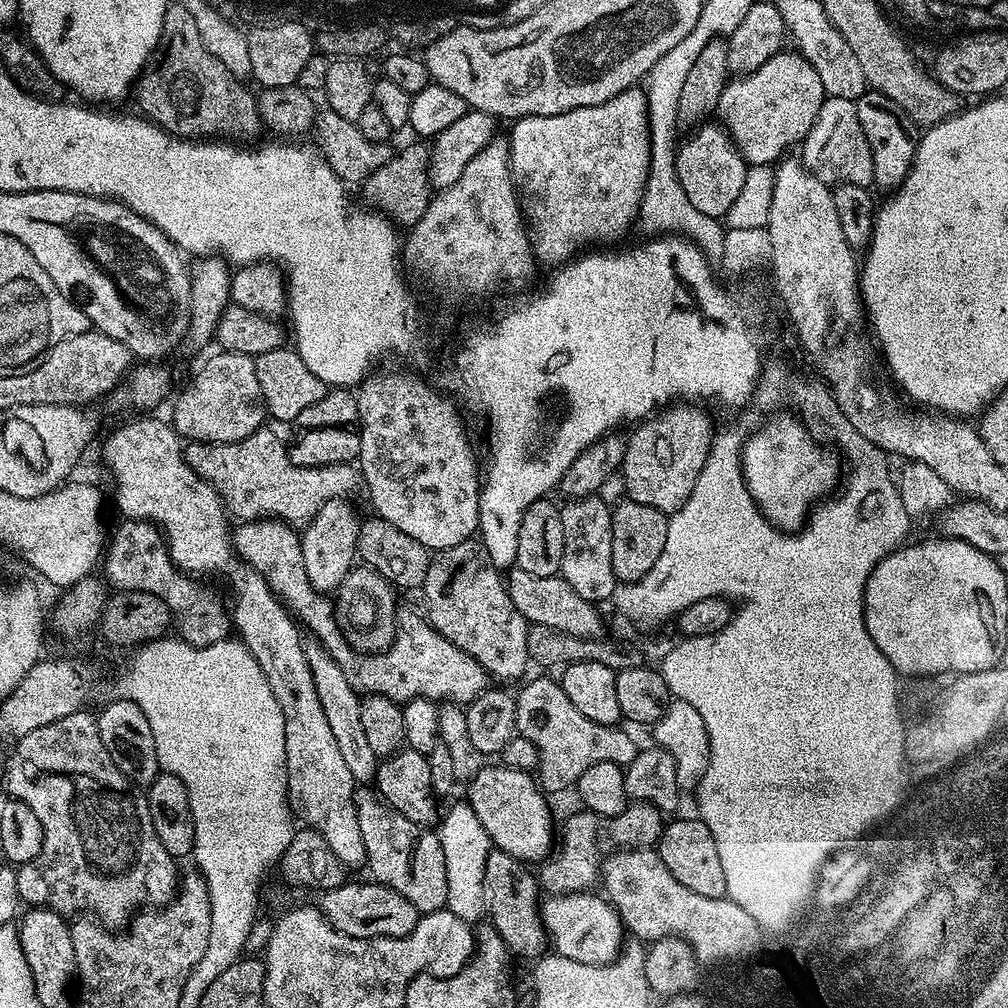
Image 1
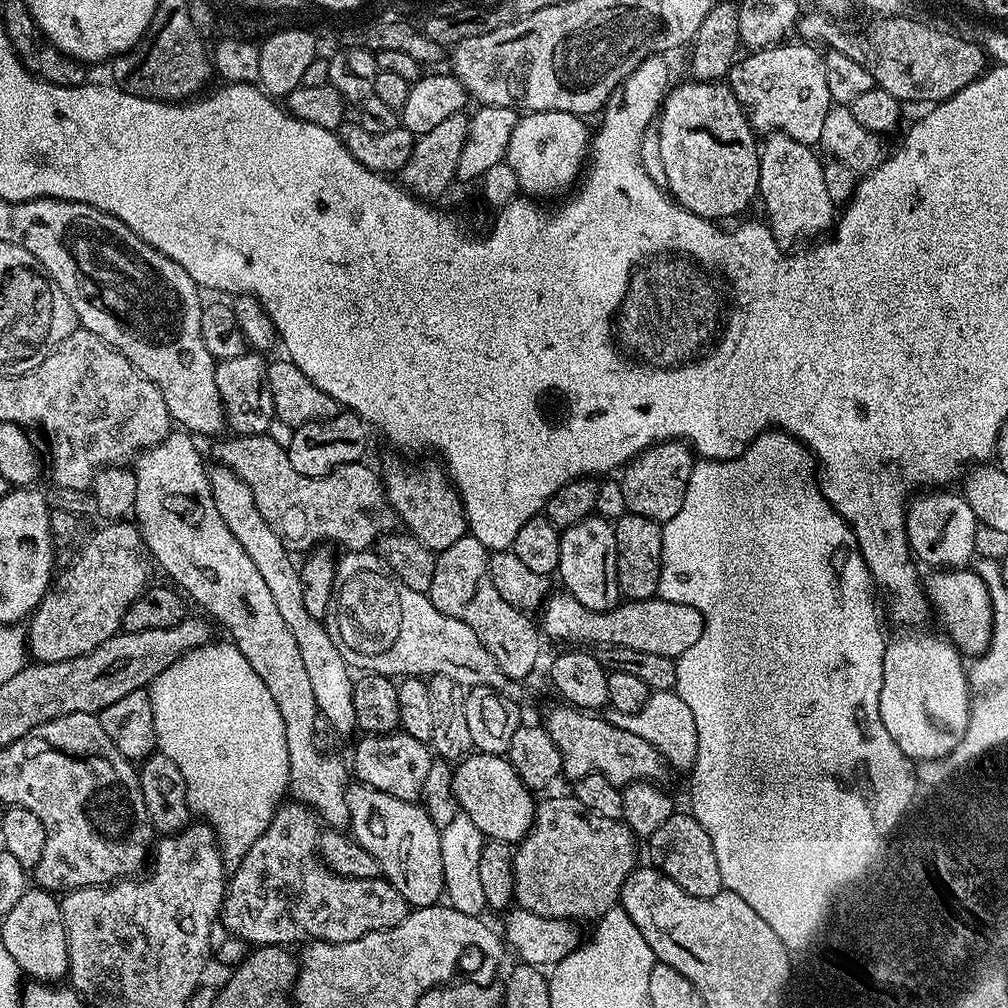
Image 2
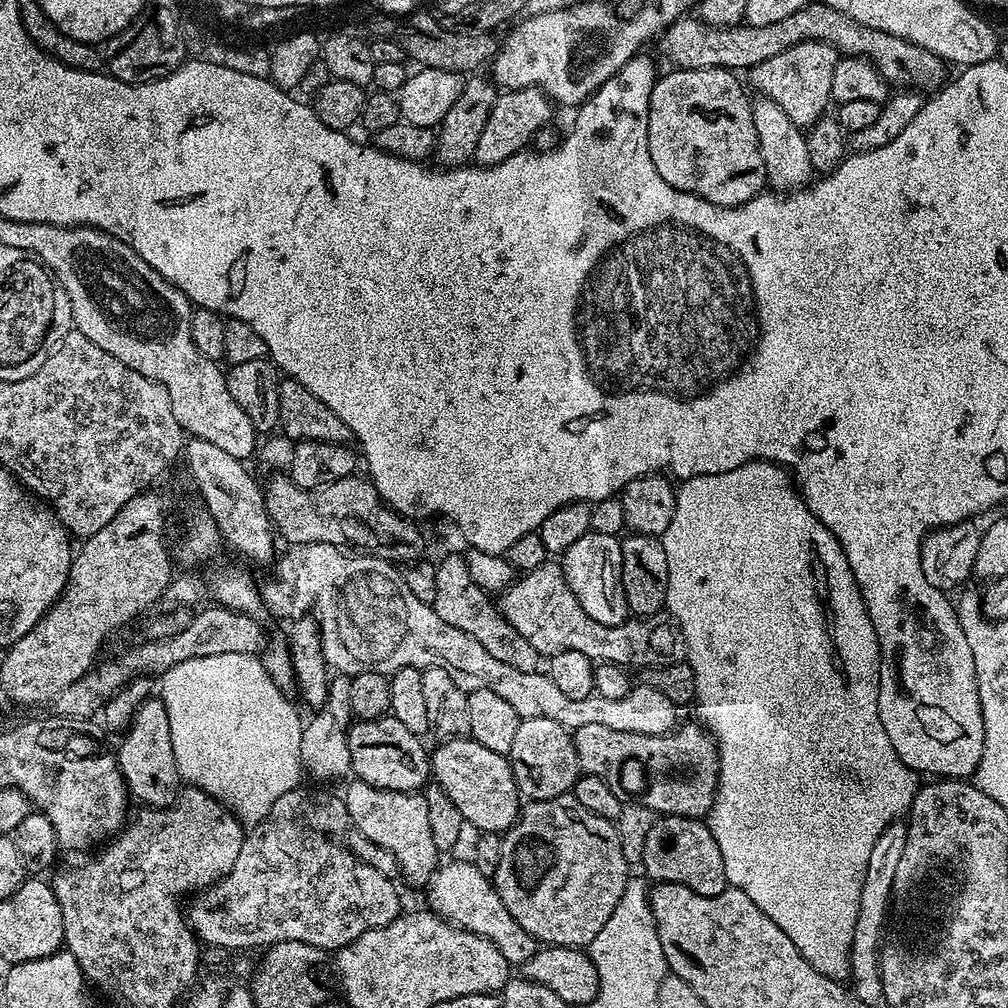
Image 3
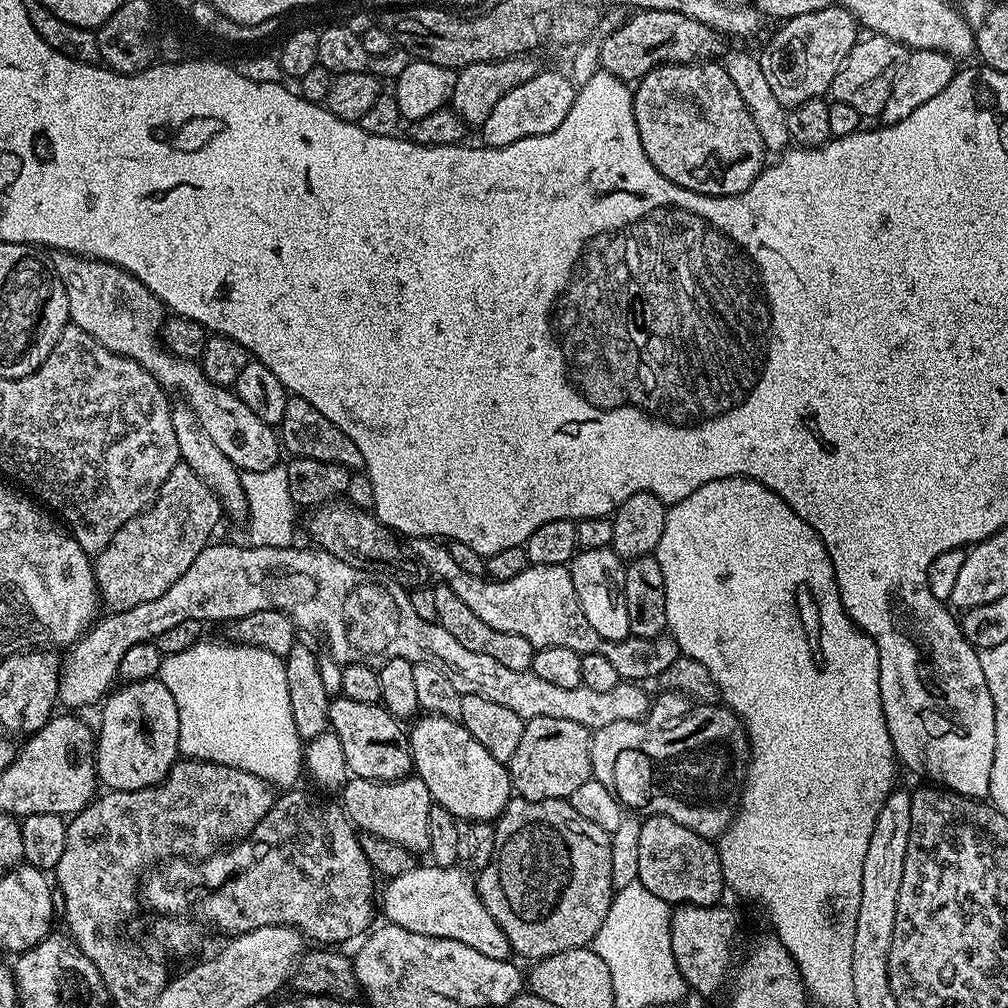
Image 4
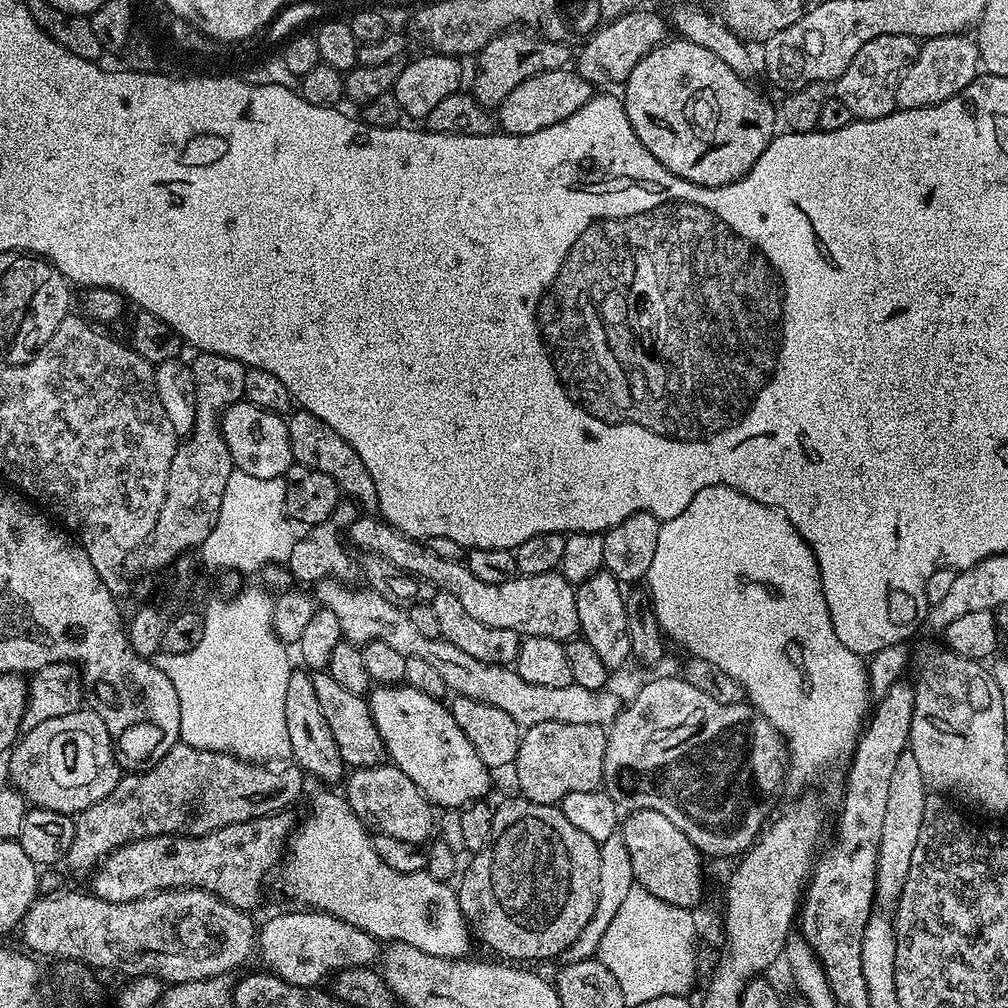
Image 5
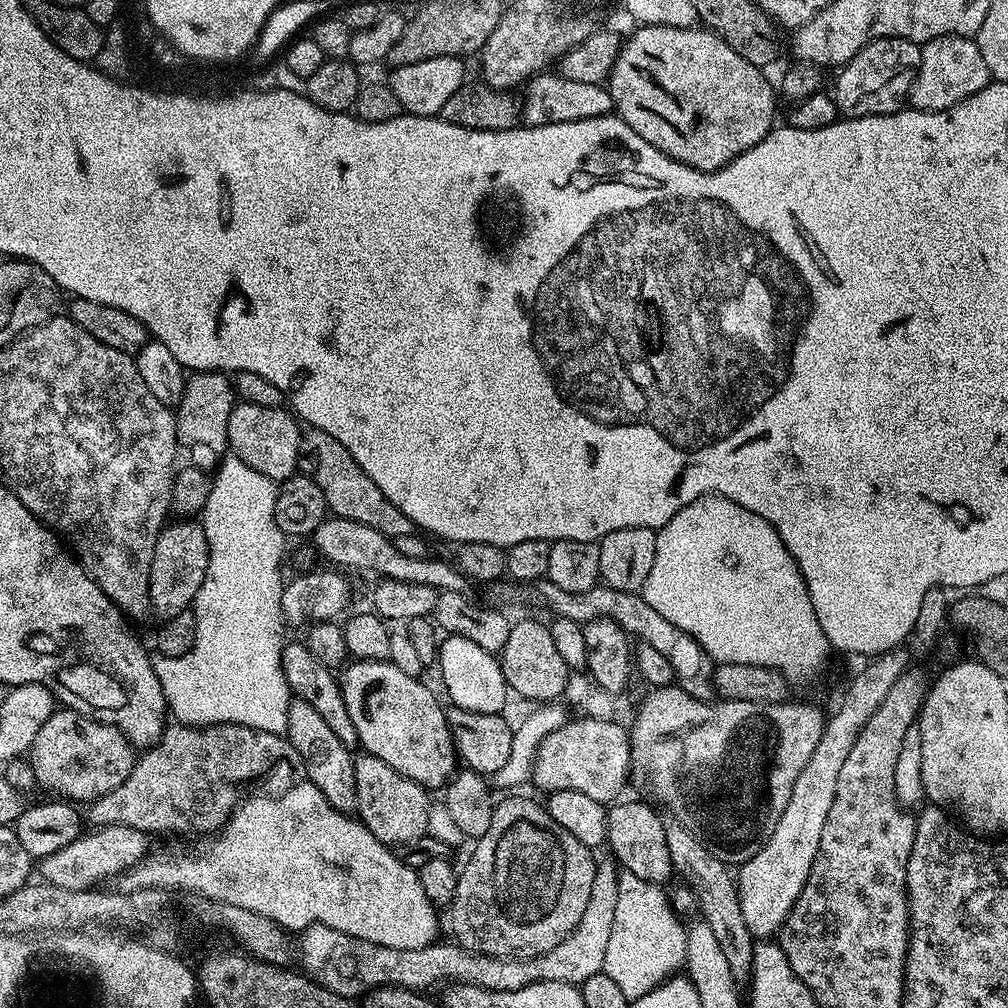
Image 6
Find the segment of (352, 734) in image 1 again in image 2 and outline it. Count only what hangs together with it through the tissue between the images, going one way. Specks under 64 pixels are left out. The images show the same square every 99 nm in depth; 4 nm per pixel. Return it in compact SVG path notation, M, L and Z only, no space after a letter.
M213 467L208 474L210 490L214 494L214 506L218 506L218 514L222 514L222 522L226 522L230 534L238 538L238 546L250 554L250 562L258 566L258 574L266 582L274 602L278 605L278 614L285 619L286 626L294 635L302 662L305 663L306 674L313 687L315 704L318 706L323 721L327 722L340 734L354 732L356 715L354 714L353 675L338 646L330 639L328 628L323 621L316 620L306 608L302 599L304 583L300 580L300 569L293 553L281 542L278 534L270 530L266 518L258 510L252 491L242 478L238 478L229 468Z

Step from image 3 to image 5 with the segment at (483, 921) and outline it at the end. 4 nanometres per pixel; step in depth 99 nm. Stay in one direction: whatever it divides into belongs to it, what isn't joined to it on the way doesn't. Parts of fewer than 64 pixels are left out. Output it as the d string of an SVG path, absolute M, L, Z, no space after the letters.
M336 790L324 791L328 792L313 798L308 817L301 824L299 821L283 857L279 872L285 894L297 900L300 903L297 905L329 912L381 942L418 946L426 954L451 960L467 957L474 936L460 909L456 888L435 880L426 870L398 873L386 866L378 856L365 821L354 814L347 795L339 796Z

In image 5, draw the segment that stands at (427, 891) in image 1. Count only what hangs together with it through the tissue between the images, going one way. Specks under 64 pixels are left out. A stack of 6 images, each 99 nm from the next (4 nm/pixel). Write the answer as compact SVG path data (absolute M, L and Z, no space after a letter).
M385 762L376 764L372 768L357 768L349 771L346 776L347 784L346 795L354 814L358 814L358 818L371 825L377 833L400 838L404 842L419 846L433 835L431 834L432 830L434 832L433 805L395 764Z

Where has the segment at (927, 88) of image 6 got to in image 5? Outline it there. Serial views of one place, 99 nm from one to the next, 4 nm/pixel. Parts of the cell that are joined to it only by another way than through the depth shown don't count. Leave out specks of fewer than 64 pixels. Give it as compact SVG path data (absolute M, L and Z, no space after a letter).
M968 34L954 36L930 36L917 47L914 62L904 71L898 82L896 91L896 107L930 108L933 104L946 102L946 98L954 98L970 82L975 80L982 65L975 39Z

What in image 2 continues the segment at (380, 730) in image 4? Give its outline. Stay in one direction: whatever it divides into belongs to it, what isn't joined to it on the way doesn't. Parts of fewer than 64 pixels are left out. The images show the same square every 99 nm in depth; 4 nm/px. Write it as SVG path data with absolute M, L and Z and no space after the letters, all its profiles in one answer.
M403 730L387 732L384 736L359 737L356 749L352 752L350 768L355 779L374 790L382 790L382 794L390 794L394 798L402 798L413 802L420 800L422 785L426 783L426 774L430 774L430 766L434 759L429 745L418 738L410 738Z

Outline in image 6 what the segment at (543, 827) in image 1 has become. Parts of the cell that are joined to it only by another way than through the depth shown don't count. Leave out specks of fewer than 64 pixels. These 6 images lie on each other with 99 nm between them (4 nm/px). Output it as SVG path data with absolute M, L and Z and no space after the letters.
M353 659L343 669L338 680L340 693L346 702L346 710L354 722L359 747L369 756L382 758L382 762L394 766L398 774L410 778L416 784L421 784L425 790L433 790L432 788L440 790L457 771L458 757L448 729L448 713L445 705L442 706L436 701L435 694L423 684L424 682L423 679L410 674L402 674L398 666L389 664L387 660L358 659Z

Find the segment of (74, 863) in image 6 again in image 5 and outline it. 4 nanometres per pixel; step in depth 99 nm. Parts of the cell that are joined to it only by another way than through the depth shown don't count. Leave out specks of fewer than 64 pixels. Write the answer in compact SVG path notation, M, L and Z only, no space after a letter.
M288 810L274 812L270 816L261 816L259 820L247 820L219 828L205 836L147 836L141 840L129 840L121 848L109 852L96 865L90 876L91 895L106 902L130 902L166 888L200 888L204 892L213 892L236 908L252 910L260 900L260 876L281 863L286 852L286 841L293 835L294 820L292 824L290 813Z

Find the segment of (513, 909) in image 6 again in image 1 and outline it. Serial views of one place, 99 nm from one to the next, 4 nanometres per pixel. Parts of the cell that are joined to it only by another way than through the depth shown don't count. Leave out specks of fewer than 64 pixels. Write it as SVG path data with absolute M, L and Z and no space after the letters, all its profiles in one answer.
M643 802L629 803L628 808L617 816L599 816L587 810L579 811L565 822L561 832L559 829L558 843L539 865L540 872L538 868L539 887L553 896L595 889L602 876L602 865L613 849L652 848L664 833L666 823L660 809Z

